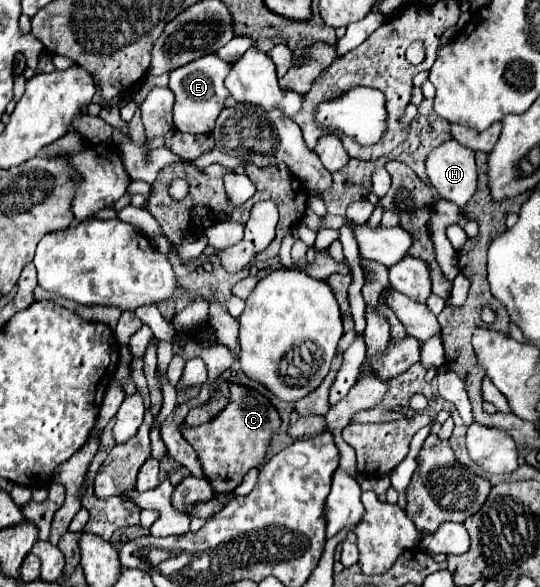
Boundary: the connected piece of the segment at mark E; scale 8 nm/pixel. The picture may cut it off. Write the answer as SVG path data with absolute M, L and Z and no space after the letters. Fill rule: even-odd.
M216 54L202 56L182 68L176 68L170 72L170 90L176 96L174 104L174 128L180 132L190 132L190 134L202 134L202 132L212 132L214 122L224 108L224 100L230 94L224 88L224 78L230 72L230 64L220 60Z

